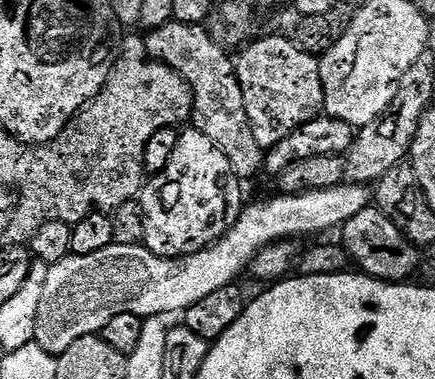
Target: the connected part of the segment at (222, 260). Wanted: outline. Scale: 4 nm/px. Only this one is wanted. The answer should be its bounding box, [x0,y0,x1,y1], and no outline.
[34,182,373,358]

